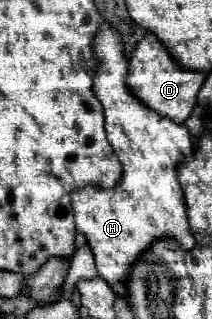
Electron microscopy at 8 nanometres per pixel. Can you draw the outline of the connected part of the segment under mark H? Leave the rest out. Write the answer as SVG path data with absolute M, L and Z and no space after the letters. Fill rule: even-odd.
M101 22L99 32L93 38L93 52L97 56L97 70L93 70L93 92L103 104L107 140L123 166L123 174L111 190L95 184L85 184L73 190L71 206L77 232L83 232L89 242L99 276L105 278L117 294L125 296L125 276L129 274L129 264L133 264L133 260L147 250L153 240L169 234L185 248L195 242L187 222L183 190L175 176L177 162L193 152L193 142L183 124L157 114L133 96L125 84L129 60L125 56L123 36L111 22Z

